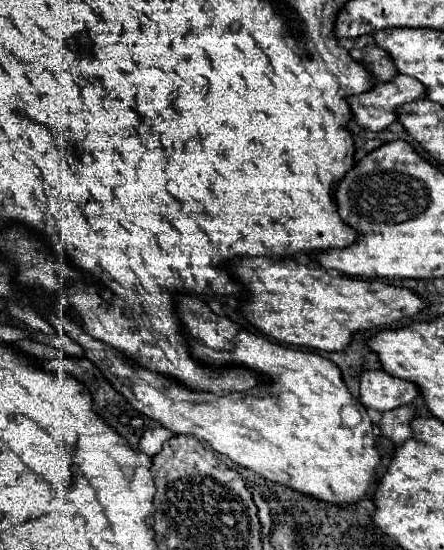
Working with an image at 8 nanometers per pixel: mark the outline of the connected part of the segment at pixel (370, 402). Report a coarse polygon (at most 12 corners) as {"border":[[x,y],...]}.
{"border":[[385,371],[361,375],[359,401],[391,411],[413,403],[417,385]]}

